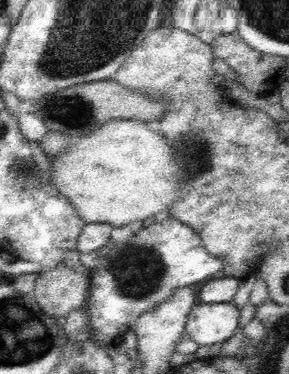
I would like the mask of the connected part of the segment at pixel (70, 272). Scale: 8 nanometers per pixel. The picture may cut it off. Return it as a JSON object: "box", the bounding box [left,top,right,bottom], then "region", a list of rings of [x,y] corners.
{"box":[34,264,90,318],"region":[[[59,264],[52,270],[42,269],[35,276],[34,297],[45,314],[61,318],[85,306],[90,290],[88,275]]]}

